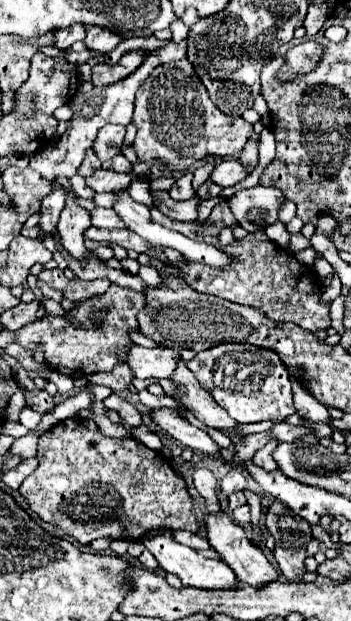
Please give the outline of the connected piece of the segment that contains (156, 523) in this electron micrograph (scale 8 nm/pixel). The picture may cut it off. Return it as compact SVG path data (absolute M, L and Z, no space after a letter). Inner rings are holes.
M70 418L58 422L52 430L44 432L38 440L38 468L24 478L20 494L44 522L54 524L66 536L86 546L96 538L130 538L140 540L148 530L170 528L198 532L200 524L192 510L192 496L184 488L184 478L174 472L170 462L146 448L136 438L108 438L100 432L96 422Z

